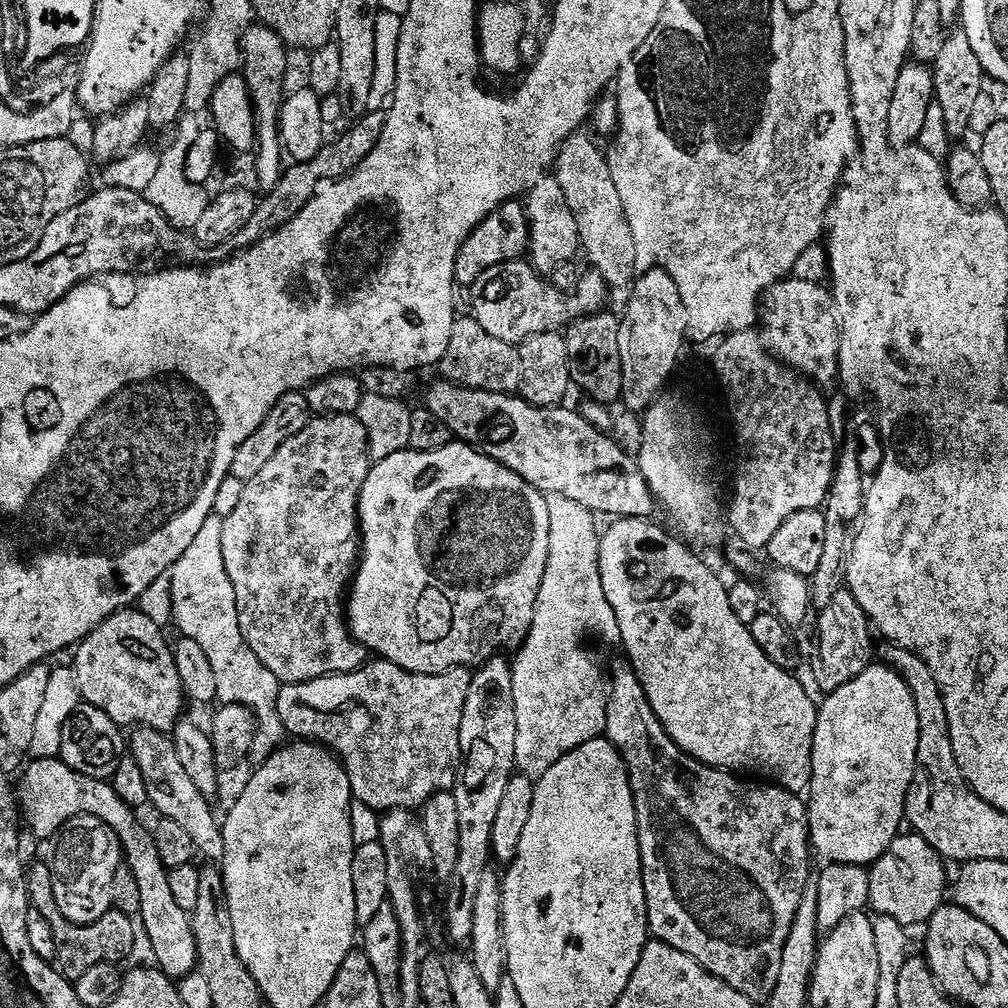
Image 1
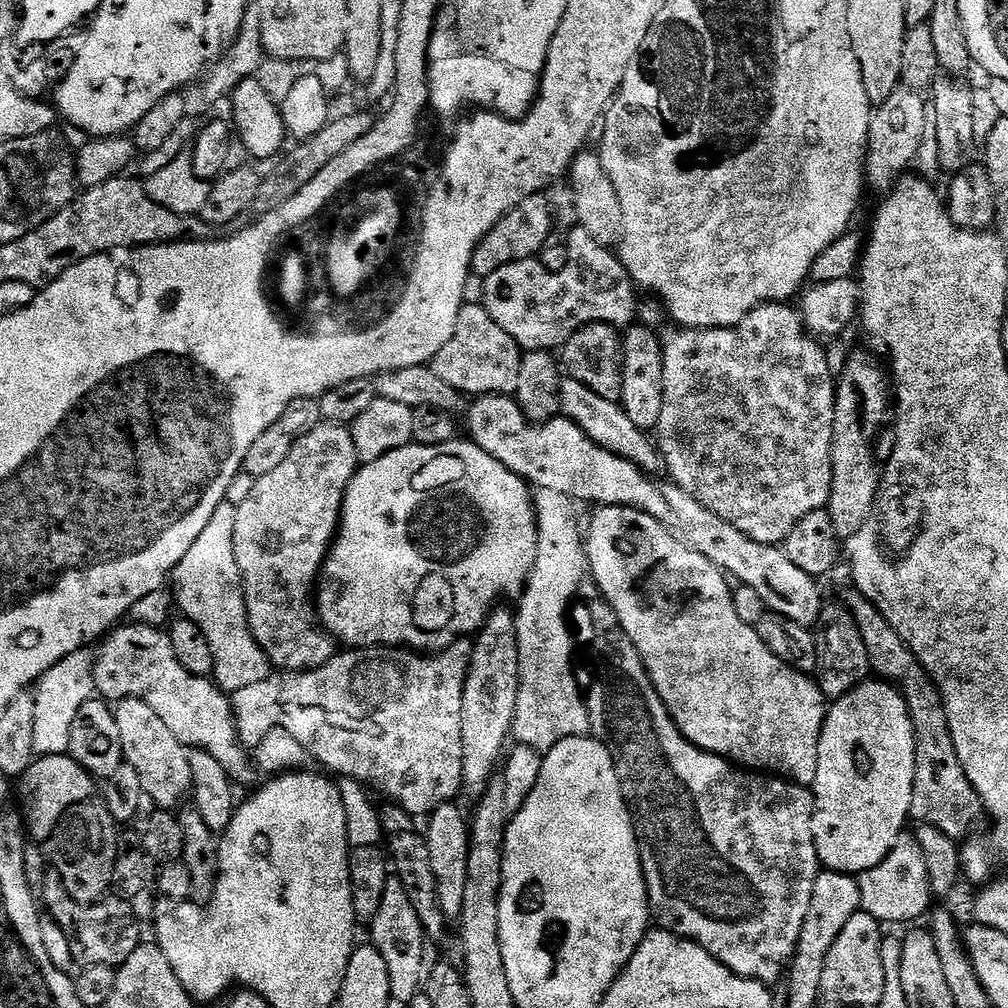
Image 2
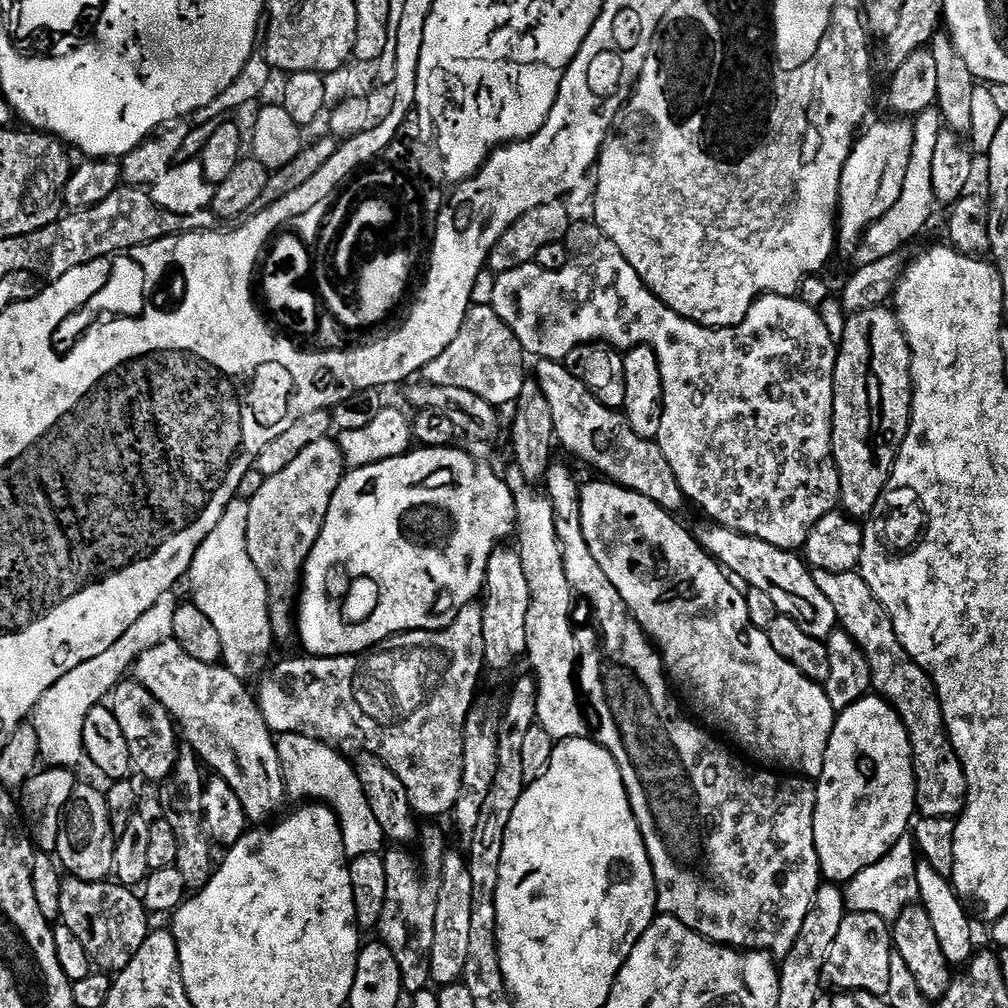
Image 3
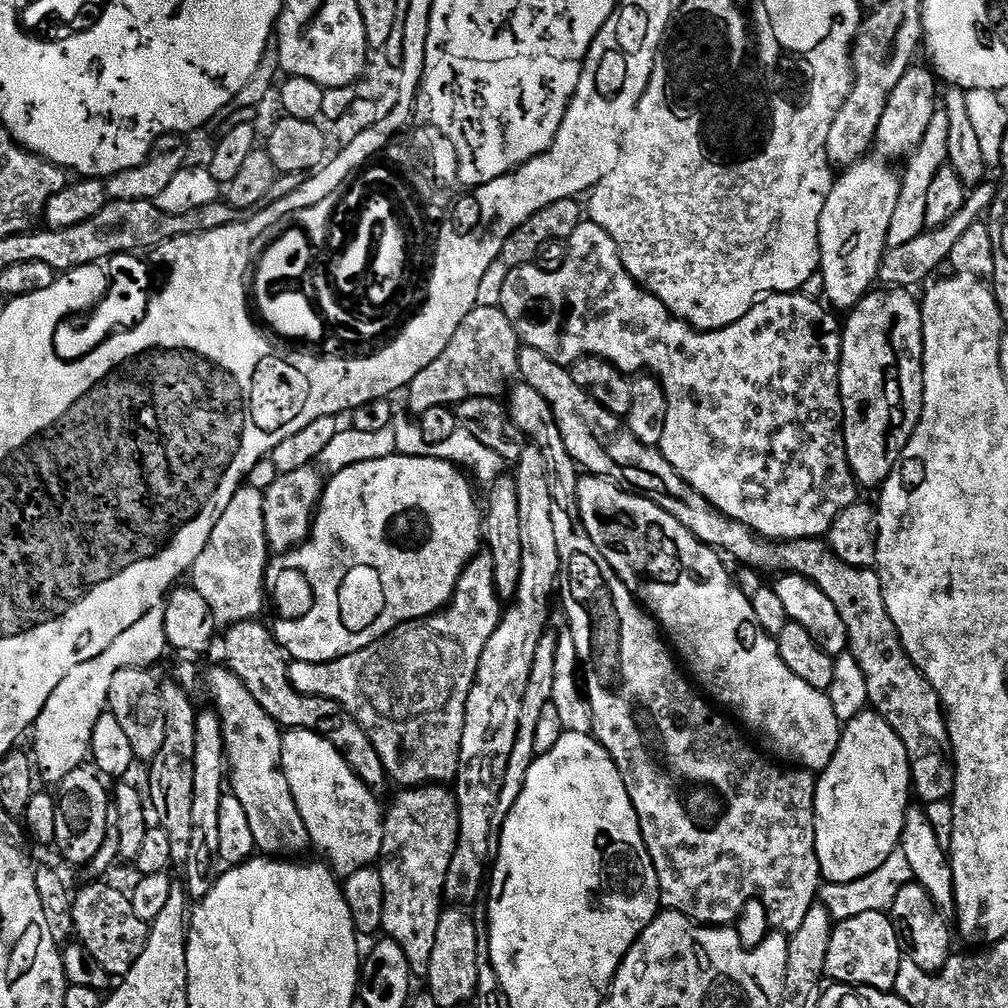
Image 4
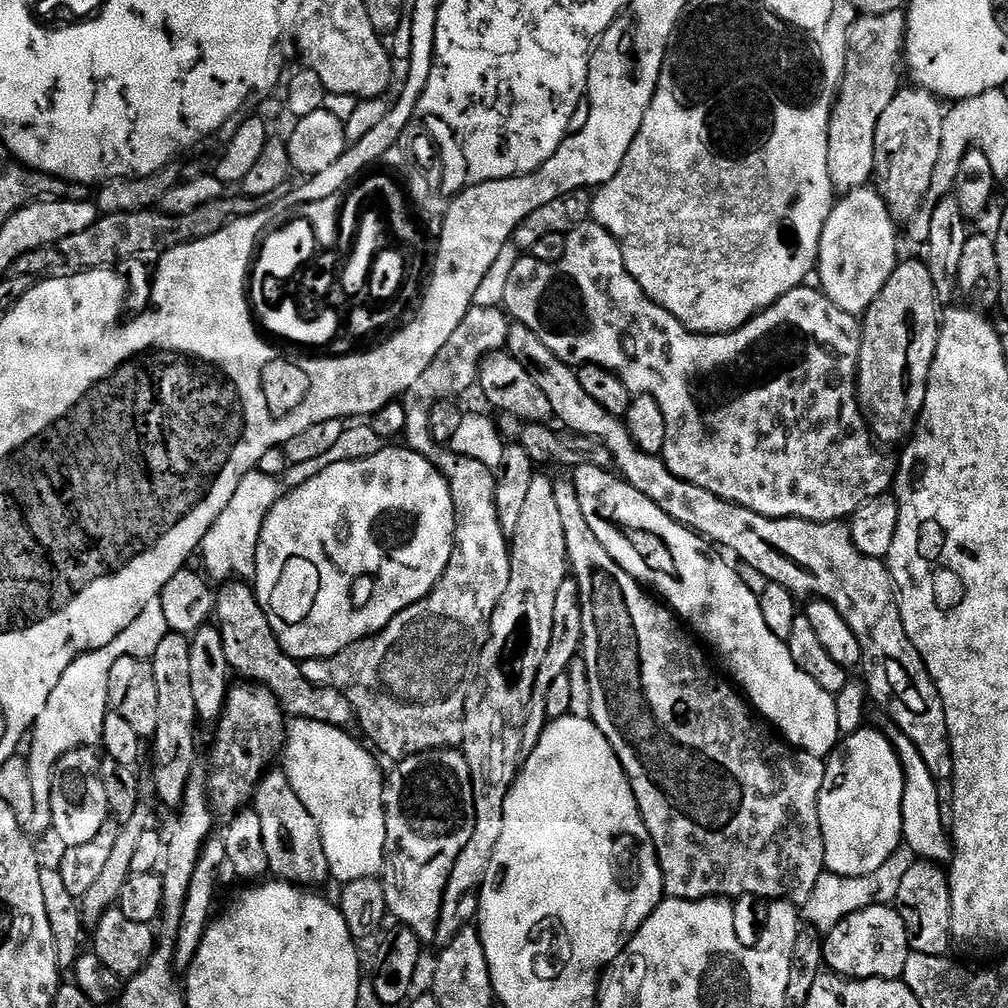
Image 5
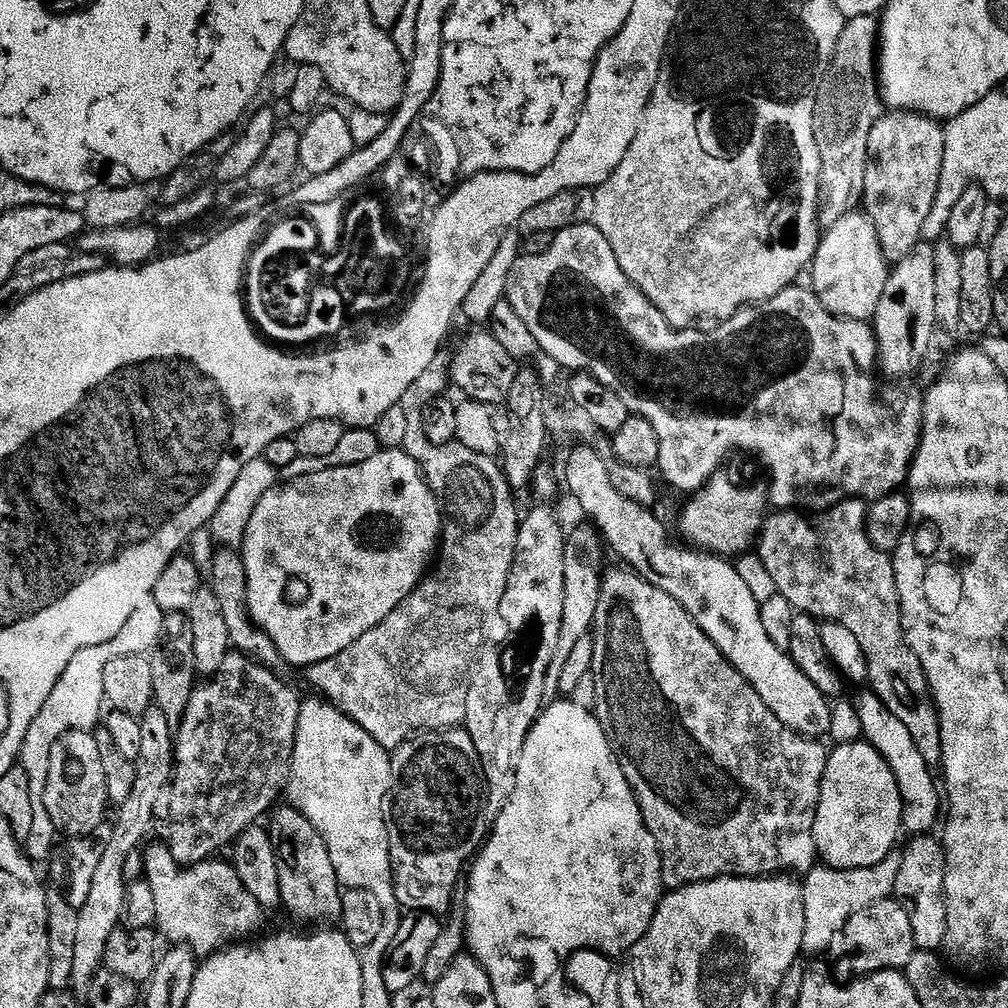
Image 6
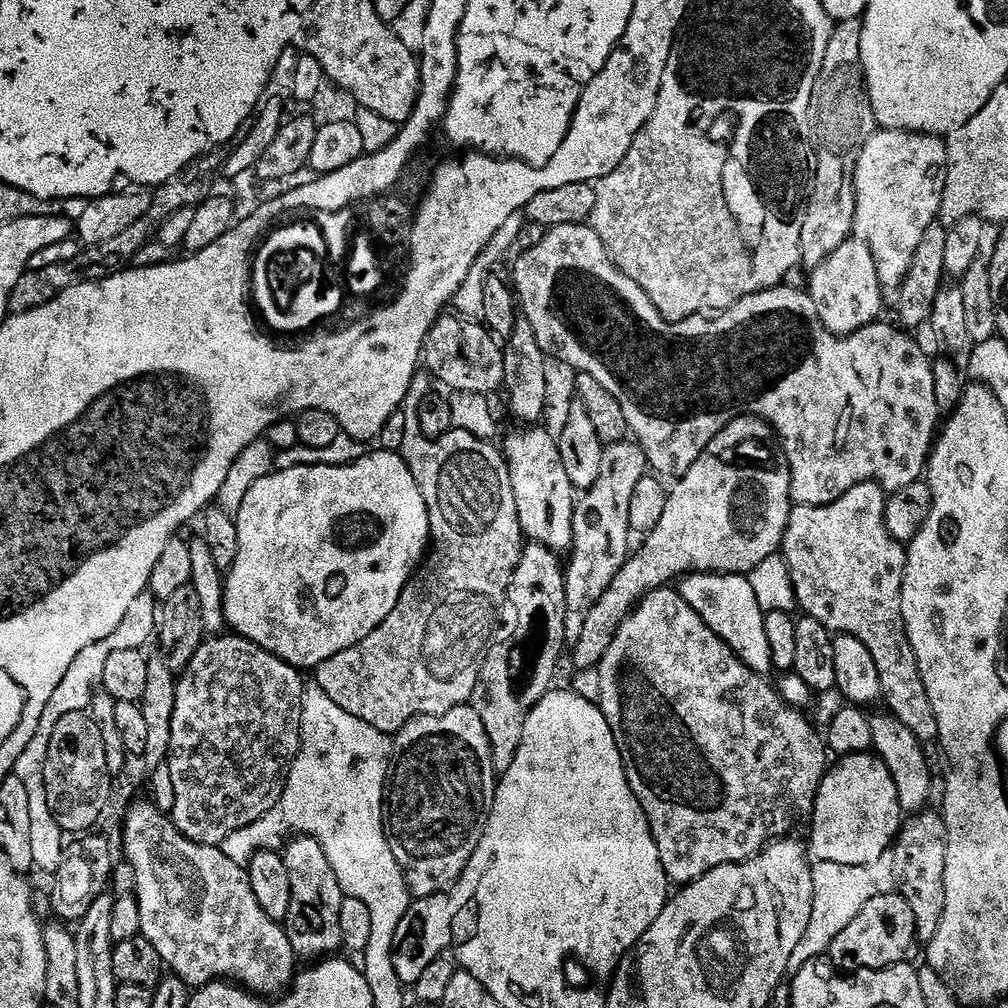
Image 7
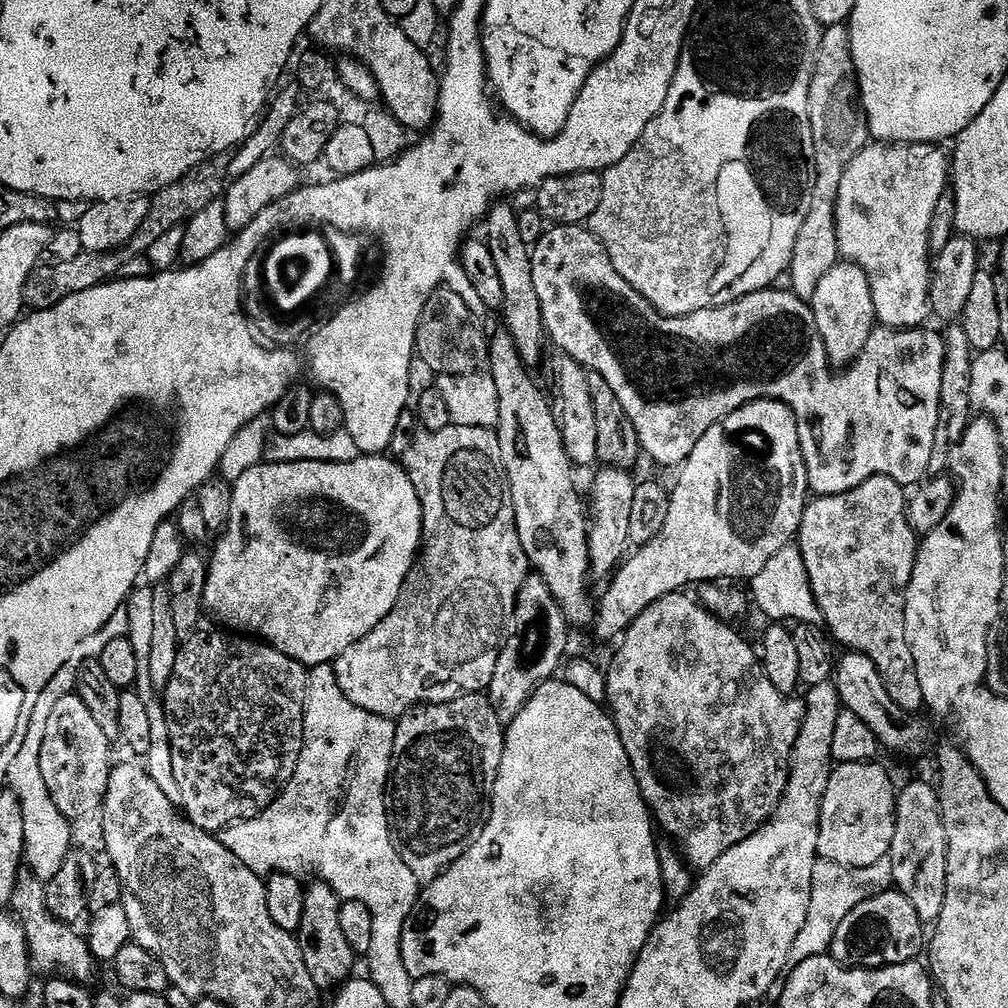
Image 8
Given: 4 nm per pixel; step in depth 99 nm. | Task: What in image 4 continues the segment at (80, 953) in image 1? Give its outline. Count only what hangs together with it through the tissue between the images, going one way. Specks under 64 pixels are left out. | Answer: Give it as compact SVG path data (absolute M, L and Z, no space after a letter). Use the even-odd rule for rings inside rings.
M88 882L80 893L75 893L72 901L73 926L79 943L84 945L94 958L108 971L113 978L122 978L132 971L134 962L142 954L148 941L149 925L138 914L134 914L134 906L127 895L124 896L116 888L104 882Z

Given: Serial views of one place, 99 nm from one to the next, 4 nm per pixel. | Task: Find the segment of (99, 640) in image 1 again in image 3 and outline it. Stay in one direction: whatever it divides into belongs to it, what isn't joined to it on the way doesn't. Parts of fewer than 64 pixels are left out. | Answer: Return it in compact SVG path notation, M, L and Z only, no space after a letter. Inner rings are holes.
M170 639L146 650L137 658L134 679L139 684L144 684L146 690L150 690L150 694L154 694L154 698L158 698L162 706L166 706L183 739L184 736L188 739L185 740L187 747L193 748L201 761L209 769L212 767L211 771L221 776L230 786L230 790L238 794L238 802L242 802L242 810L246 810L253 825L267 825L273 818L281 815L280 807L283 806L284 800L286 801L286 785L280 755L276 749L277 741L262 718L257 697L253 693L252 696L248 693L245 681L241 677L220 664L207 664L198 662L198 658L190 658L190 654L182 650L182 646L178 646L175 640Z

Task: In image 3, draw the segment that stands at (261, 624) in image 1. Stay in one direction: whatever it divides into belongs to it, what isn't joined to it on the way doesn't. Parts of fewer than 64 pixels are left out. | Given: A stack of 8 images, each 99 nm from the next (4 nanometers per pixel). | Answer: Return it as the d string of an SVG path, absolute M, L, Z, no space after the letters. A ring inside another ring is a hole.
M332 438L319 440L306 446L286 470L265 478L262 490L248 501L250 522L246 522L246 546L250 550L250 562L254 562L266 584L268 618L277 645L286 643L291 636L293 639L294 613L298 608L304 567L310 558L310 550L314 550L314 542L318 542L322 534L334 490L338 490L345 471L339 443Z

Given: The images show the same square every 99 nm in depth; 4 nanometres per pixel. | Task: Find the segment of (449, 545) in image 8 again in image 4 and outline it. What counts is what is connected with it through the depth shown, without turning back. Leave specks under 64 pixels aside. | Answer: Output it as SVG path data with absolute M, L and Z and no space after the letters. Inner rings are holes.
M473 308L470 314L454 330L450 346L413 378L406 389L408 404L416 414L434 406L456 406L471 397L499 397L520 371L518 358L522 341L516 335L510 318L498 308ZM477 554L464 566L452 601L433 616L407 620L370 646L331 662L315 664L292 660L288 666L288 677L303 696L321 696L341 704L360 723L362 730L366 730L389 777L393 781L397 780L400 786L414 788L432 786L437 782L452 782L460 770L466 702L476 681L482 650L486 650L486 642L490 642L501 617L502 601L496 593L494 562L487 554Z

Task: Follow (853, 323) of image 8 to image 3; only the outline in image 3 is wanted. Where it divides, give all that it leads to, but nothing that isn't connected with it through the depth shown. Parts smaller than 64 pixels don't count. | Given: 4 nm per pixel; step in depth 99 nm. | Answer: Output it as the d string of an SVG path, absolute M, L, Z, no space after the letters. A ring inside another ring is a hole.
M892 119L896 120L880 120L862 132L842 170L838 209L838 244L841 249L854 249L867 228L878 222L878 218L885 216L890 206L902 198L902 182L906 182L906 170L914 146L913 121Z

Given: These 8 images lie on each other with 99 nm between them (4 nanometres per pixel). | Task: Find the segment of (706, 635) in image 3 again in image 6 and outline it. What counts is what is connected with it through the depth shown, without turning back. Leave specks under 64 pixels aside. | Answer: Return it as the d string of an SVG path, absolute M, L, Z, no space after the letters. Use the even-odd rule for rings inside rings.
M591 446L576 448L569 454L568 465L564 468L564 480L568 483L573 498L580 503L581 510L593 520L589 521L598 529L607 547L611 551L613 548L629 564L625 565L635 575L658 586L658 590L666 590L670 598L674 598L688 611L690 618L698 622L701 630L711 638L714 646L718 646L718 650L722 650L722 654L738 670L738 674L742 674L742 678L746 678L748 684L754 686L754 690L758 690L762 702L766 702L766 706L774 710L778 722L809 738L828 736L832 717L832 704L829 697L823 696L818 686L814 686L814 682L810 682L810 678L806 678L806 674L802 674L802 670L794 666L788 653L778 650L778 646L770 642L770 637L766 635L766 630L762 626L761 603L751 594L749 587L738 574L735 563L691 546L685 546L683 543L672 544L663 522L655 516L652 508L643 508L640 504L630 502L630 498L622 498L622 494L614 490L614 482L610 482L610 474L606 470L605 463L598 458L598 454Z

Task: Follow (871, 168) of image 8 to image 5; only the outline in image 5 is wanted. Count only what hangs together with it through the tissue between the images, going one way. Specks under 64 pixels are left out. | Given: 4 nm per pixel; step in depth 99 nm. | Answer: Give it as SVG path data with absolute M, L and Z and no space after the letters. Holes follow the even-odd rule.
M904 86L890 106L882 110L882 118L878 118L874 134L874 184L896 222L914 215L920 208L920 200L922 204L928 195L940 153L944 113L941 101L925 88Z

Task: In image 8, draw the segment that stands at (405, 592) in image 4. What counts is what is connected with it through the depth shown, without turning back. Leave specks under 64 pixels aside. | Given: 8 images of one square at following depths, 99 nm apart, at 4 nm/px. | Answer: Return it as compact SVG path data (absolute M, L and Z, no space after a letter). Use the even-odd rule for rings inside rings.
M361 454L354 462L325 462L319 458L313 460L288 460L285 464L268 464L261 462L242 478L232 484L232 497L230 498L230 518L227 526L219 533L220 541L212 552L212 560L207 561L208 577L204 591L204 612L217 620L217 625L231 630L236 634L247 634L252 638L259 638L263 643L277 648L282 654L294 658L305 666L318 664L332 664L354 642L366 638L390 610L398 602L398 594L410 574L413 564L422 543L424 531L422 530L422 506L414 486L410 482L408 473L395 459L384 454Z

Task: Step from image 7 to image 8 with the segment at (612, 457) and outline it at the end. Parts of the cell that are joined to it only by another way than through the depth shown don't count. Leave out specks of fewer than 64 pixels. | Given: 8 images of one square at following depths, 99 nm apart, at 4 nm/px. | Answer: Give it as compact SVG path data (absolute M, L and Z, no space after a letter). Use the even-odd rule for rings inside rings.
M604 466L599 470L601 472L597 474L596 481L592 484L588 553L592 567L591 575L608 578L620 567L630 548L628 535L630 534L630 518L634 514L634 494L637 481L632 480L633 473L631 471L622 468Z

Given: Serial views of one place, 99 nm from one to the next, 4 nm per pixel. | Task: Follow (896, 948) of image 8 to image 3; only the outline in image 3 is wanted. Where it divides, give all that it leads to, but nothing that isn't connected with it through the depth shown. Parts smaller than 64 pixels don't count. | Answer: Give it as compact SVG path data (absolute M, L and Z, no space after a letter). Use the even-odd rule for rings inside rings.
M849 911L838 930L838 938L834 938L834 946L830 946L823 983L833 984L836 990L869 992L872 996L887 997L890 990L890 958L893 954L889 921L878 914Z

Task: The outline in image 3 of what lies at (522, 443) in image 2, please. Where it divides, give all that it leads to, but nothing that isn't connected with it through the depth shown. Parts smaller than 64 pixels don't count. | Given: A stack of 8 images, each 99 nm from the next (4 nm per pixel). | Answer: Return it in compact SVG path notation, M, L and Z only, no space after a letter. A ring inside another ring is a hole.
M703 523L694 528L694 535L704 548L704 553L711 556L721 568L746 578L750 588L770 594L779 615L798 622L798 626L802 626L810 638L827 641L828 635L837 631L838 621L834 606L830 606L830 598L818 590L818 582L814 582L809 565L795 551L770 546L770 542L762 542L729 528Z

